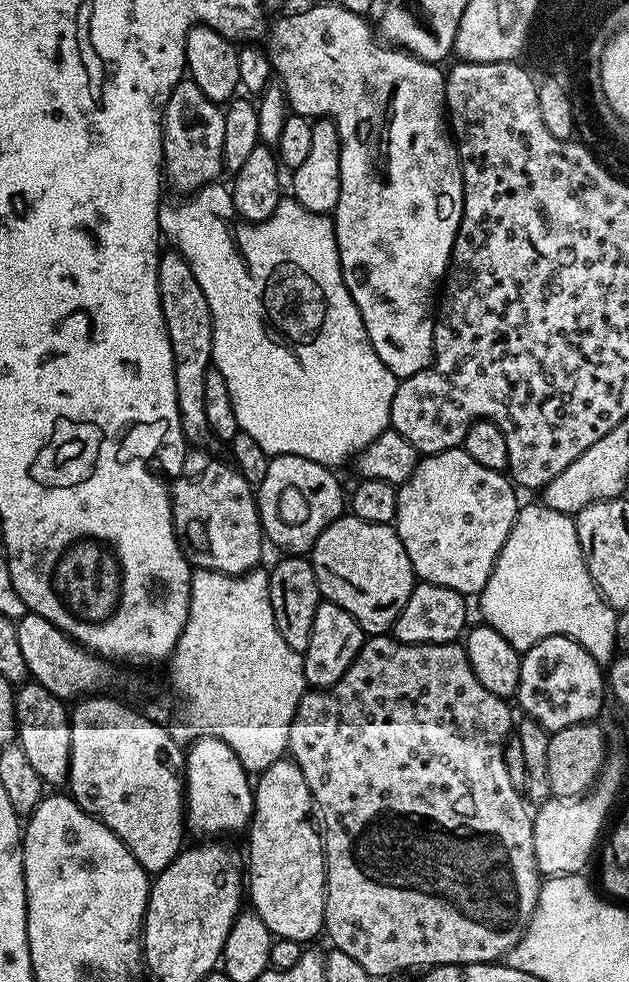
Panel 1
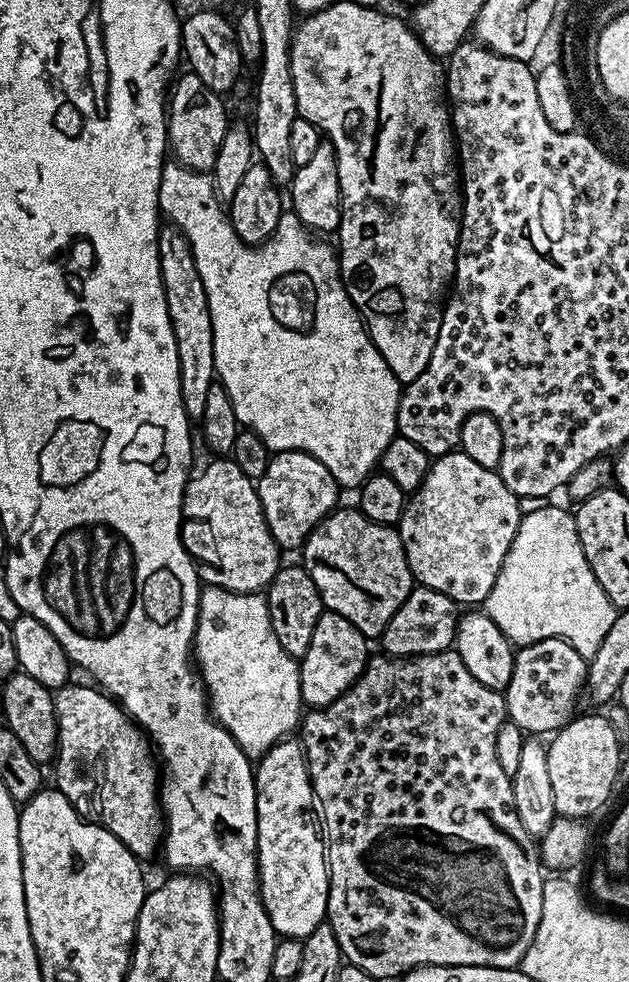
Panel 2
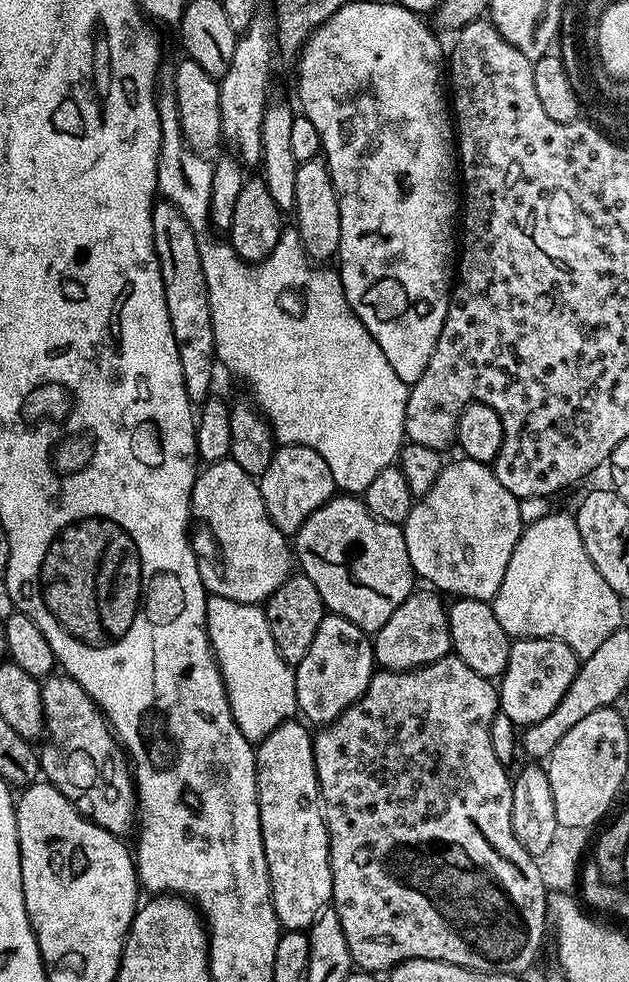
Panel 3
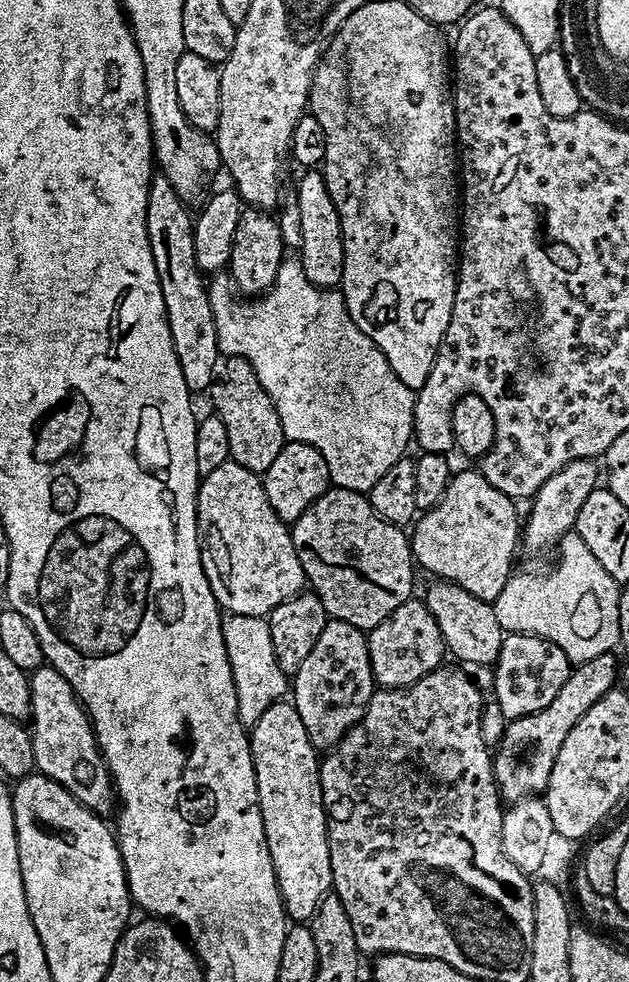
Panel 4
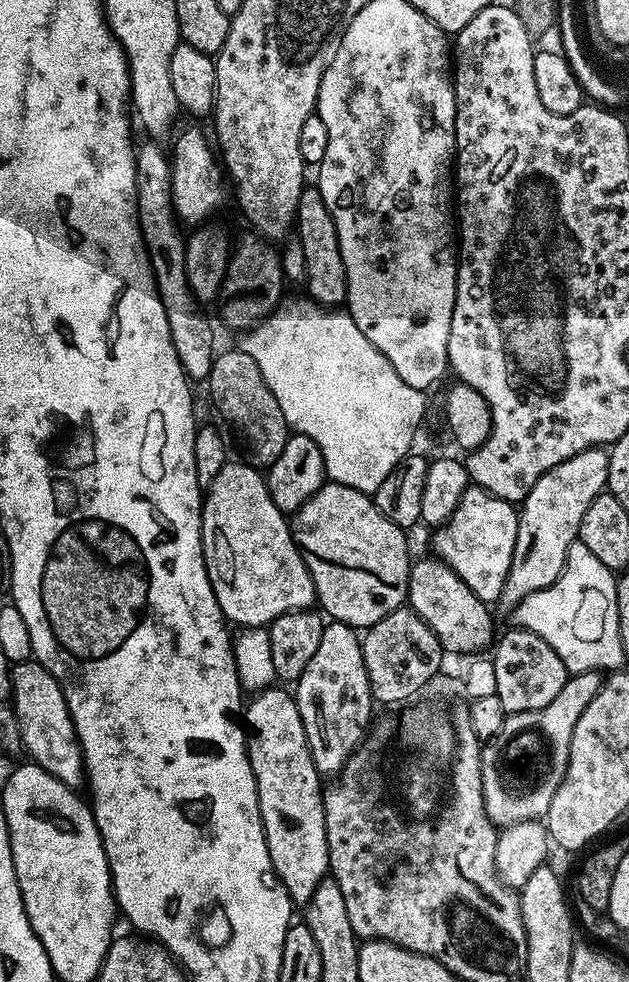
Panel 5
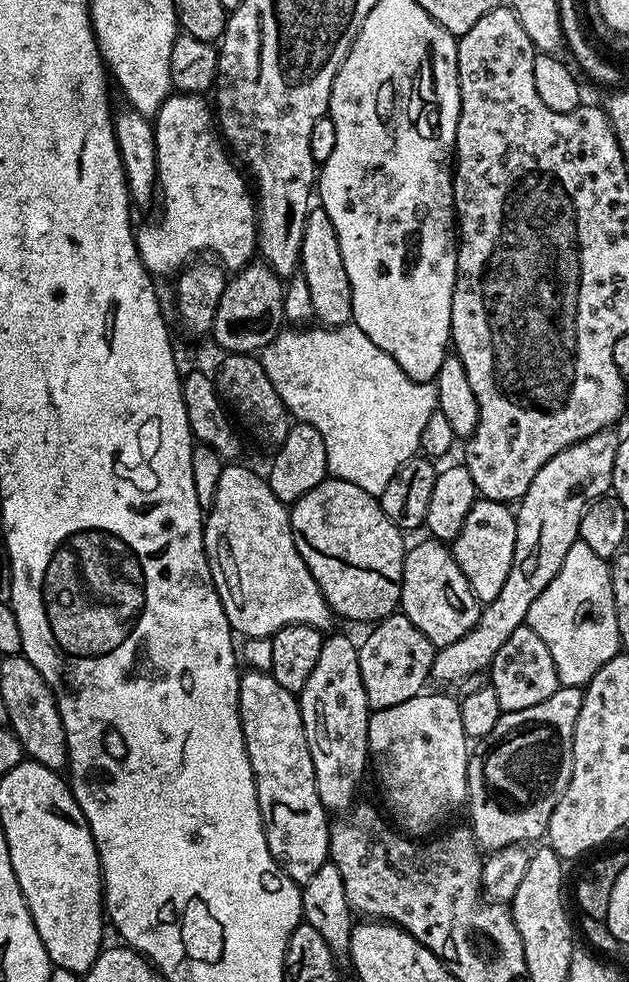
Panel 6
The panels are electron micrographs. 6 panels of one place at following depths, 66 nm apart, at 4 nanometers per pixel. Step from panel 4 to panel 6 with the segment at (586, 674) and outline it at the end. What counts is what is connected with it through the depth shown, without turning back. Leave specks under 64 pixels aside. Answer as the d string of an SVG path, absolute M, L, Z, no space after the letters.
M559 687L546 702L538 706L526 706L526 710L505 712L498 718L498 726L490 730L475 745L468 758L468 798L466 813L472 819L470 831L477 845L489 853L501 848L524 846L527 840L536 840L548 831L548 819L558 806L572 773L572 735L578 722L578 710L582 710L584 688Z

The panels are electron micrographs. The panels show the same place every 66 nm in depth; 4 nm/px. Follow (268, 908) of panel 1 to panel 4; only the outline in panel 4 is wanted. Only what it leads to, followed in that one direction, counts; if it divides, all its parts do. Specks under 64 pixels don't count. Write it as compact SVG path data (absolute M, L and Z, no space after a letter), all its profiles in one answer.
M277 702L270 705L262 714L262 718L258 718L258 722L251 725L250 743L266 846L274 862L276 885L284 903L284 911L287 912L289 921L308 922L318 910L322 898L329 895L332 887L328 819L324 813L320 785L321 757L317 748L310 742L310 734L306 734L306 726L302 726L302 718L298 718L295 704L291 702Z

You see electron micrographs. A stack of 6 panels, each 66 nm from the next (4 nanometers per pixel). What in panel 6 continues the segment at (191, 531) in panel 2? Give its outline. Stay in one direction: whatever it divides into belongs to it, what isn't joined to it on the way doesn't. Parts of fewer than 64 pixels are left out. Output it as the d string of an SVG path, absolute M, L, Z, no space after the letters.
M225 463L222 474L218 474L218 490L204 522L204 552L208 555L212 581L233 633L240 635L241 632L244 638L270 638L291 624L308 624L311 628L328 630L334 621L334 613L318 582L314 582L302 554L298 554L292 537L289 509L277 498L274 490L270 490L267 479L261 473L259 476L254 469L240 463Z

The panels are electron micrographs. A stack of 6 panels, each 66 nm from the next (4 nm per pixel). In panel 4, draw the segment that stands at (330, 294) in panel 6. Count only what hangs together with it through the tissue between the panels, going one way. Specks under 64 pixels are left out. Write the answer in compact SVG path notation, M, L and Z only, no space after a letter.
M308 170L303 175L294 184L303 237L298 259L311 284L335 289L344 278L344 239L340 237L340 215L330 198L330 190L326 190L323 171Z

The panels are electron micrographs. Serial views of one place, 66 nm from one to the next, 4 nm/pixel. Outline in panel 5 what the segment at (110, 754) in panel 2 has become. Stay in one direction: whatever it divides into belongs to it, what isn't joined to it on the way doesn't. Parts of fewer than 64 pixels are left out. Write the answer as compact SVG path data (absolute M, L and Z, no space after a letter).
M35 659L27 660L21 664L12 665L12 695L10 707L16 713L16 721L20 727L20 743L23 751L29 752L31 763L37 764L54 778L58 778L67 788L79 789L85 783L86 771L84 769L84 756L80 753L80 740L76 737L76 730L72 715L68 712L68 703L62 694L62 686Z

